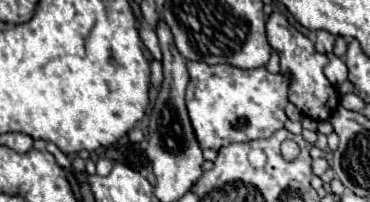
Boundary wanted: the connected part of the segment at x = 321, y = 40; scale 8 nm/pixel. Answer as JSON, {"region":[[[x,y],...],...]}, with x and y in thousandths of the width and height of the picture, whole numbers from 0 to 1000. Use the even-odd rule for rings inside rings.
{"region":[[[878,149],[857,158],[851,248],[857,248],[862,267],[895,267],[895,257],[900,257],[900,228],[905,228],[905,178],[900,178],[900,168],[889,168],[889,158],[878,158]]]}

